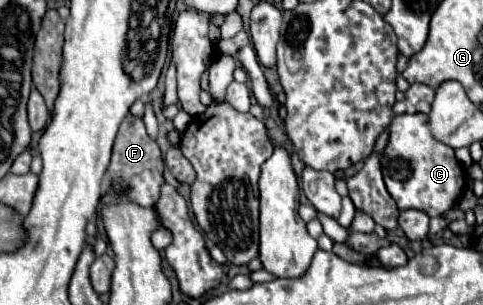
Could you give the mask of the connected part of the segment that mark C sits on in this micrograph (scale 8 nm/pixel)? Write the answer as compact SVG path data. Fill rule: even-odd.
M394 115L390 123L390 141L382 153L382 173L388 193L396 201L398 209L418 209L430 217L442 215L452 209L460 199L466 177L460 163L454 157L454 149L432 137L428 127L428 115Z

